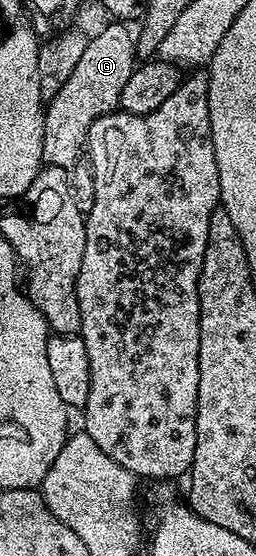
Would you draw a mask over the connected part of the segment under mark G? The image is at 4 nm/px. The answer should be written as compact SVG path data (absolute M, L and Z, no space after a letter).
M111 23L100 31L96 37L92 36L87 42L85 51L77 59L77 67L73 67L73 75L65 79L65 87L57 91L57 95L49 98L45 105L43 115L43 164L52 165L58 169L69 171L78 163L78 159L84 156L89 127L97 119L101 119L107 113L116 112L119 109L121 91L125 83L129 83L129 75L137 67L137 54L135 52L135 37L126 24Z

